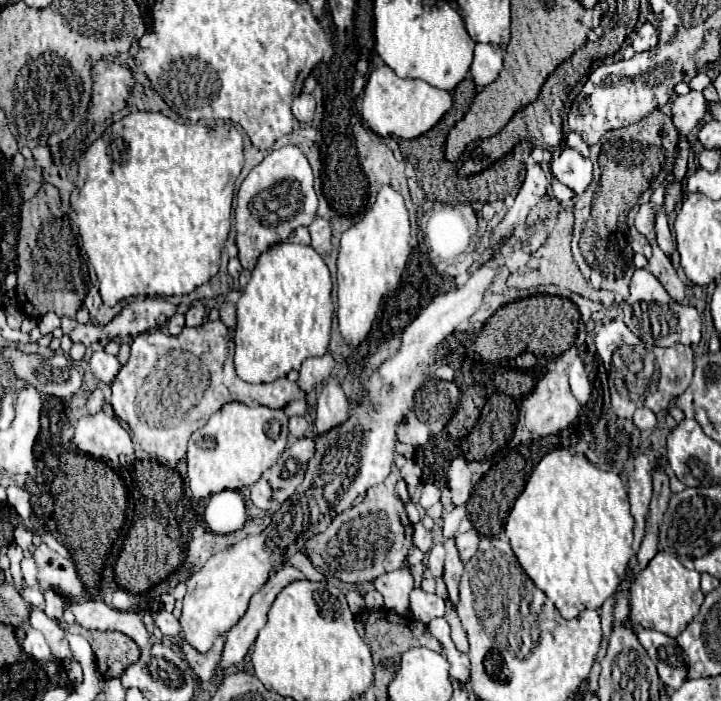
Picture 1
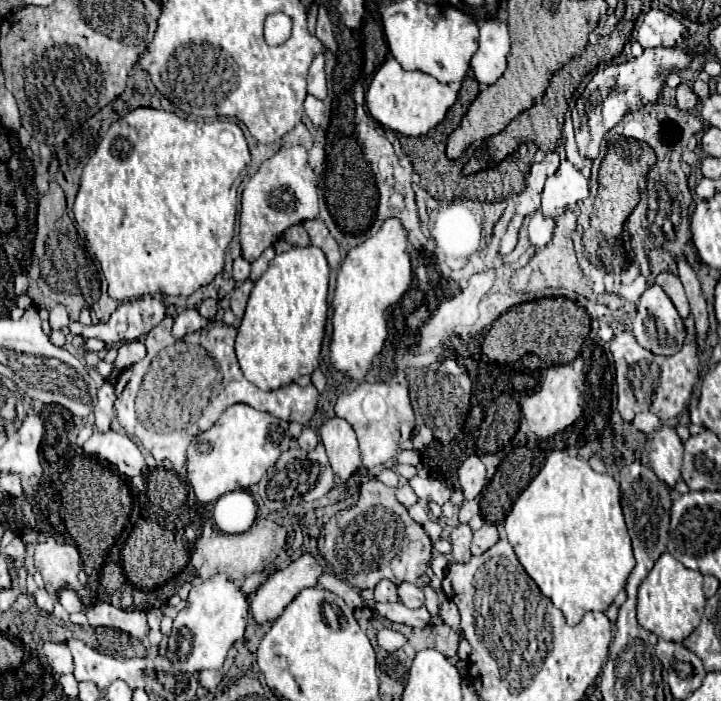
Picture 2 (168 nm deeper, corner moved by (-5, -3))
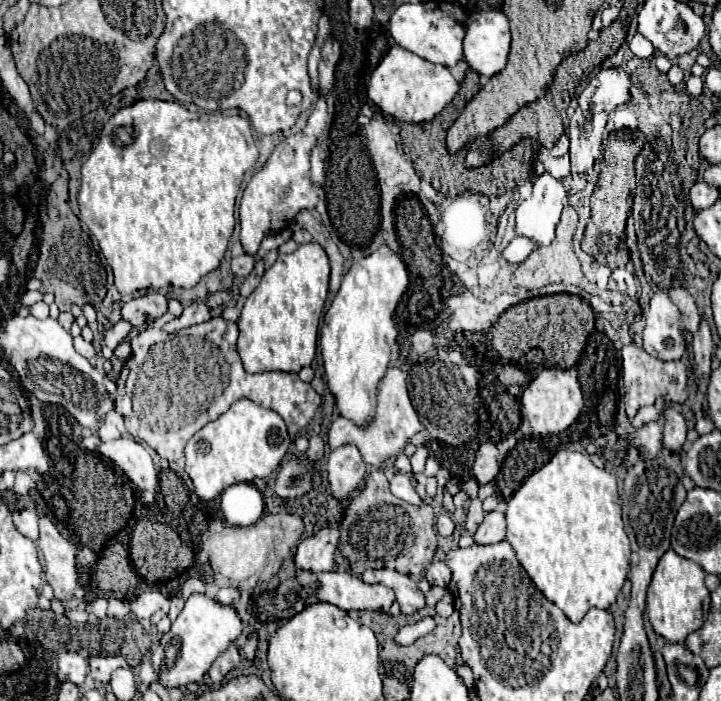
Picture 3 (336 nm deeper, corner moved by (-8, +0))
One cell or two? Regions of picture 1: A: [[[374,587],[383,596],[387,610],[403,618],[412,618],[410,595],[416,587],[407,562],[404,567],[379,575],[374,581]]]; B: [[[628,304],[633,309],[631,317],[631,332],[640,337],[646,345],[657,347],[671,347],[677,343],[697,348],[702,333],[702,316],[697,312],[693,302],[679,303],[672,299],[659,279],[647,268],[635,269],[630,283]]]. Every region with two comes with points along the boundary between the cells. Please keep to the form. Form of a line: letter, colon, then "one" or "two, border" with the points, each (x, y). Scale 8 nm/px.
A: one
B: one

